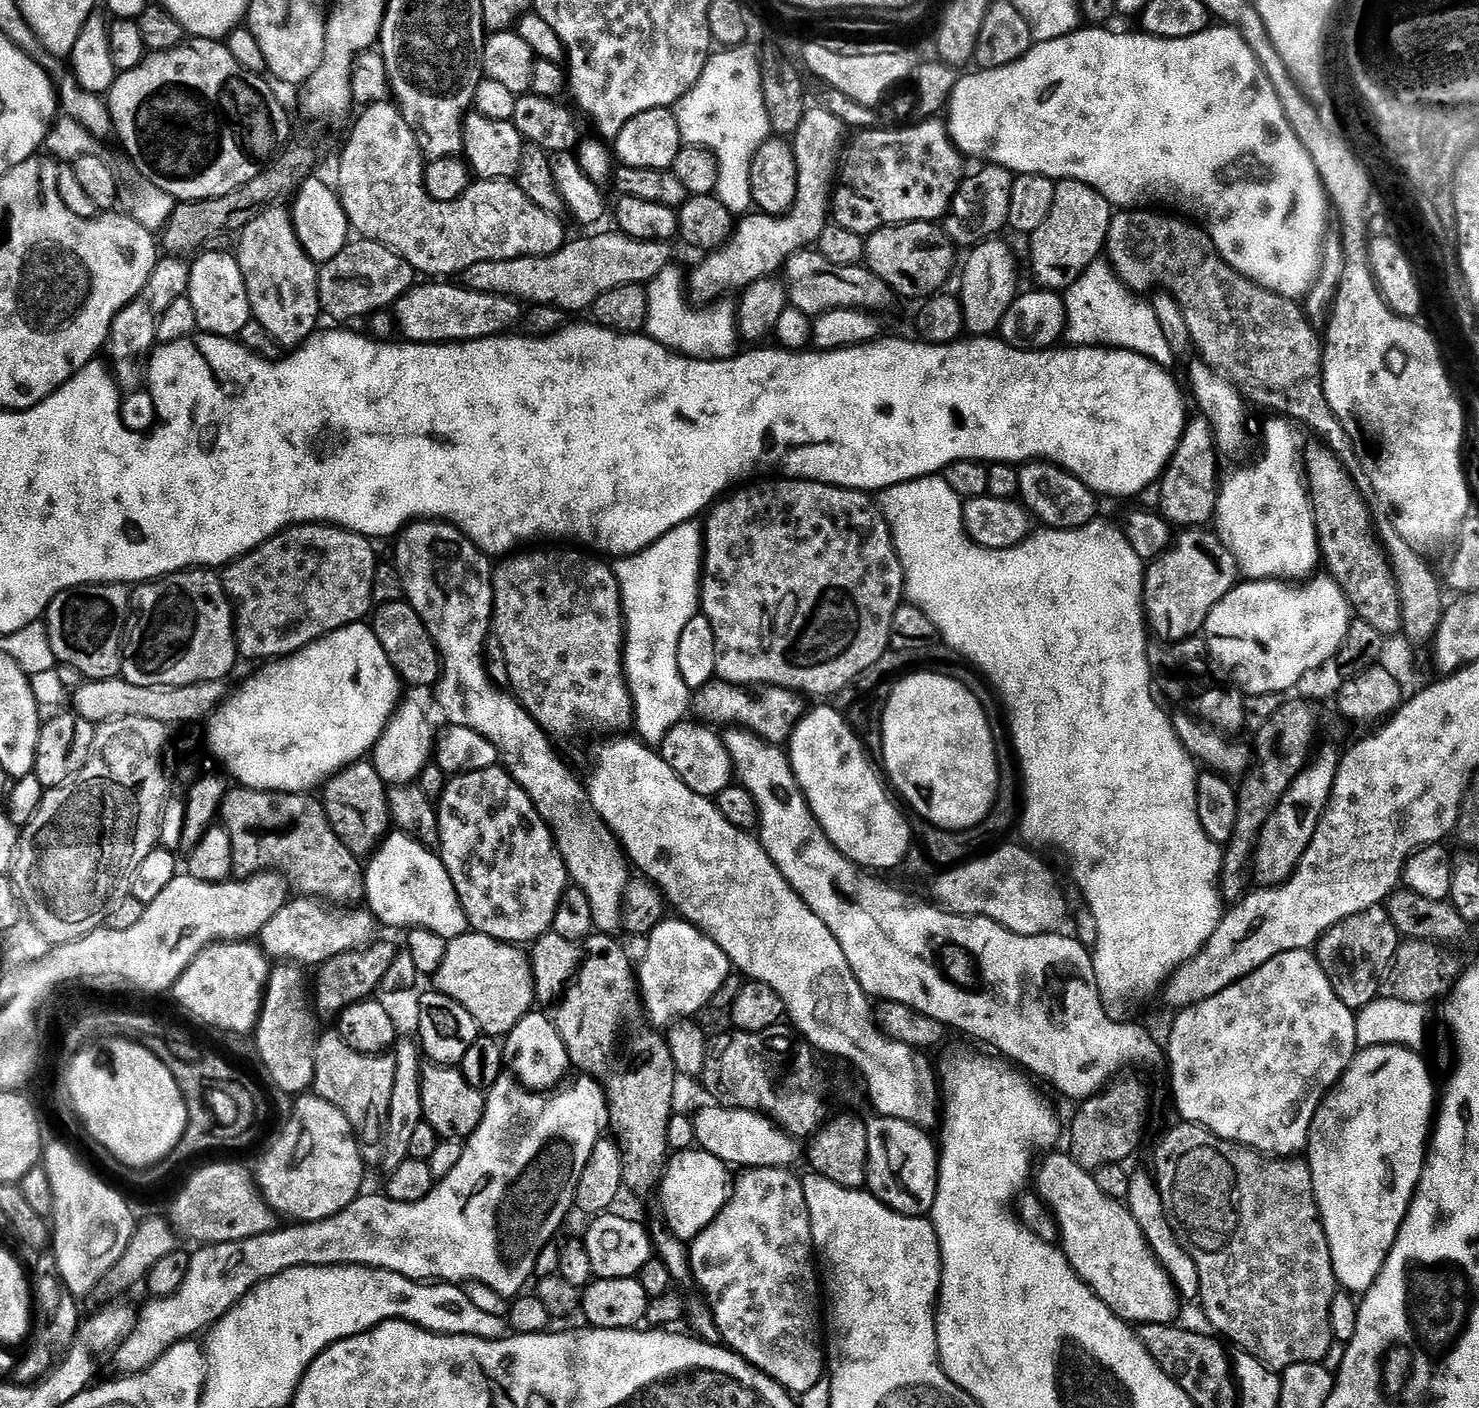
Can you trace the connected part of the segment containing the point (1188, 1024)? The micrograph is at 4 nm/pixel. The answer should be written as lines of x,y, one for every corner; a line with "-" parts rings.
1303,948
1278,954
1246,978
1242,978
1238,982
1226,986
1226,990
1214,994
1214,998
1206,998
1194,1006
1179,1009
1175,1016
1176,1021
1173,1022
1172,1029
1168,1032
1166,1060
1168,1056
1168,1068
1172,1071
1172,1096
1176,1099
1177,1110
1180,1111
1179,1119
1189,1124
1199,1124
1200,1127
1207,1128
1215,1136
1228,1140
1231,1144
1251,1146
1269,1158
1292,1158
1303,1153
1308,1143
1308,1131
1318,1106
1324,1097
1335,1088
1336,1083
1344,1075
1344,1071
1348,1069
1358,1051
1356,1042
1357,1013
1353,1009
1347,1008
1338,998
1338,994
1334,994
1330,980
1326,978
1322,966
1316,960
1315,951

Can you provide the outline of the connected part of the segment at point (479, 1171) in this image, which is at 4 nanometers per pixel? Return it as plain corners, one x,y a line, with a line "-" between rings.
505,1074
500,1076
498,1082
494,1082
494,1086
487,1089
484,1101
484,1117
480,1125
468,1137
464,1146
462,1159
459,1160
458,1166
454,1166
454,1170
450,1170
450,1174
446,1174
443,1180
435,1185
429,1196
422,1198
421,1201
407,1204
406,1202
394,1201
387,1194
381,1194
381,1196
361,1194
356,1197
354,1202
350,1202
350,1206
346,1206
341,1212
325,1220
315,1220
309,1224
296,1222
291,1226
284,1226
288,1228
280,1226
271,1232
264,1232
261,1236
246,1238
244,1241
232,1241
225,1244
209,1244
197,1247
197,1252
193,1251
191,1253
192,1261
190,1262
190,1270
186,1274
186,1282
176,1291
175,1295
167,1298
149,1299
147,1301
149,1304
144,1309
142,1307
139,1309
136,1328
129,1335
128,1339
123,1341
114,1352
114,1357
120,1363
121,1369
119,1371
124,1374
145,1372
154,1361
162,1358
162,1354
166,1354
166,1350
170,1350
178,1342
199,1337
198,1334
200,1331
203,1333
205,1330
211,1329
212,1325
225,1316
256,1284
262,1283
263,1280
274,1278
291,1268
301,1268
302,1266
335,1268
337,1266
359,1264
365,1268
384,1268
387,1272
397,1272
406,1278
421,1282
443,1282
457,1286
481,1284
482,1286
486,1286
491,1292
496,1293
496,1295
505,1298
515,1298
521,1295
522,1290
527,1289
524,1287
527,1286
528,1279
533,1279
536,1276
538,1254
542,1254
544,1247
557,1239
556,1231
563,1226
564,1219
568,1216
568,1211
573,1211
578,1182
582,1178
582,1170
586,1170
586,1162
590,1162
590,1154
594,1154
594,1146
602,1139
600,1127
603,1126
604,1128
606,1121
609,1119
608,1097
605,1087
603,1085
596,1087
596,1080
592,1078
580,1079
582,1080
578,1081
573,1088
568,1088
564,1092
556,1090
551,1094
541,1094
532,1091
531,1088
525,1088
519,1080
513,1078
511,1075

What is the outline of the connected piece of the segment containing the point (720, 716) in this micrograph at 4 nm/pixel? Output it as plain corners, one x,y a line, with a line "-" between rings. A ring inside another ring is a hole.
715,678
694,692
690,700
690,708
695,719
708,726
739,726
748,729
756,736
761,736
768,744
787,745
792,739
792,731
796,729
806,711
805,701
788,688
769,687
760,690
757,696
748,694
747,689
739,685
727,684
724,680

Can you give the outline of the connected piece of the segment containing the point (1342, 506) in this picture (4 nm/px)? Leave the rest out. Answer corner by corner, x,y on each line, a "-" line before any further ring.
1309,443
1304,449
1306,483
1312,498
1316,519
1316,533
1320,539
1323,567
1333,576
1348,595
1353,613
1370,622
1374,630
1385,634
1399,633
1400,592
1396,589
1396,575
1378,539
1374,516
1368,513
1365,497
1356,491
1346,466
1323,443

